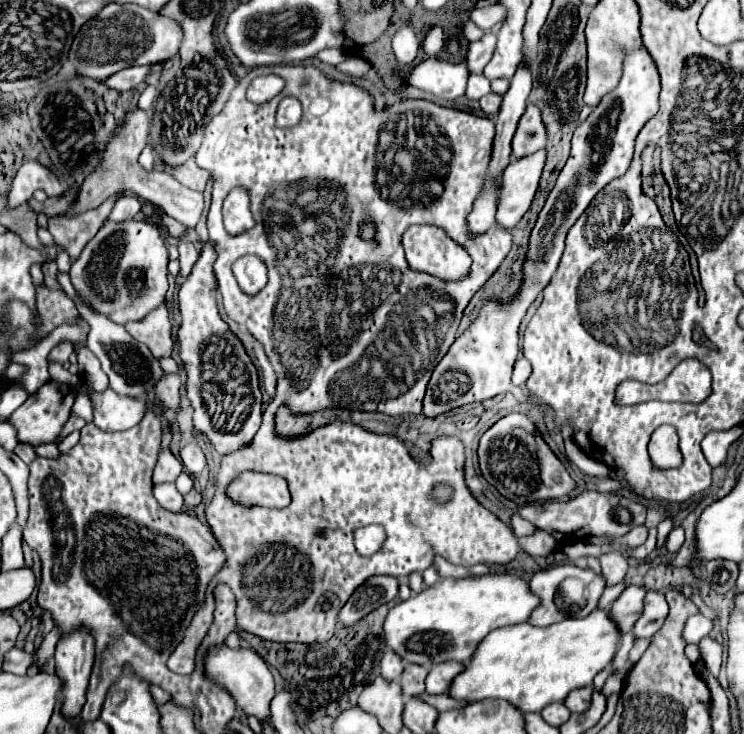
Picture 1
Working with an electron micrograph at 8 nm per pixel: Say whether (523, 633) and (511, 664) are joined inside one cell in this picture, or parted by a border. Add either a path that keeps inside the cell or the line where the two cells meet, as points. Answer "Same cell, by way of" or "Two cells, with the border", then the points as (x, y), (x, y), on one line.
Same cell, by way of (516, 640)

